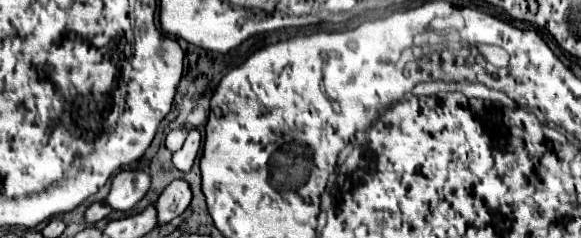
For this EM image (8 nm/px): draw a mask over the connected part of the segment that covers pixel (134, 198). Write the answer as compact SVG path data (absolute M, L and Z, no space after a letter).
M124 169L112 179L112 187L104 203L112 211L130 211L148 191L150 177L144 171Z

